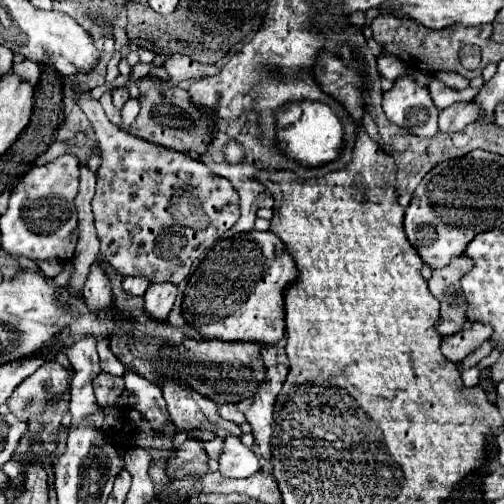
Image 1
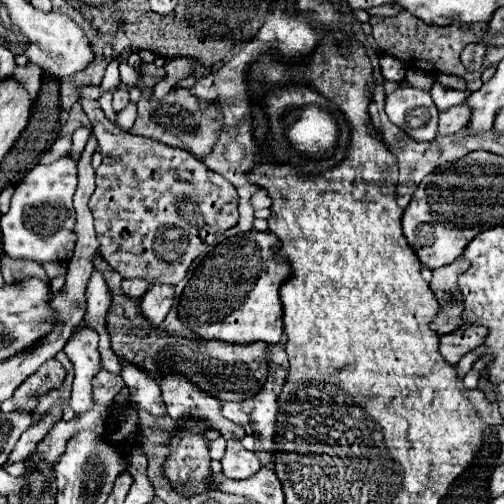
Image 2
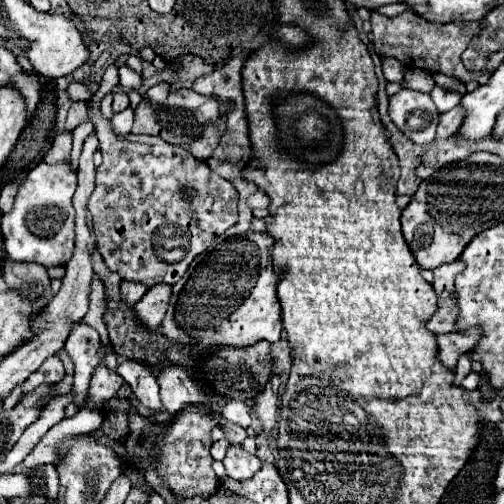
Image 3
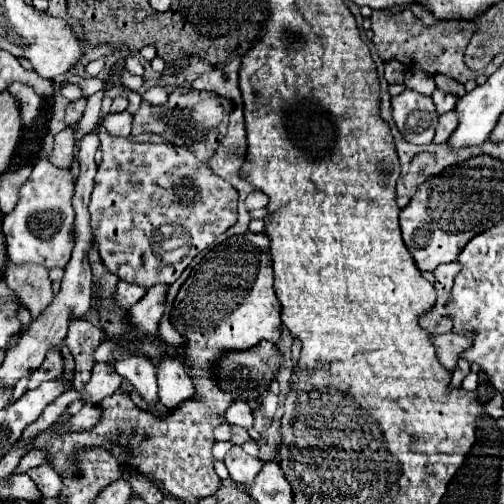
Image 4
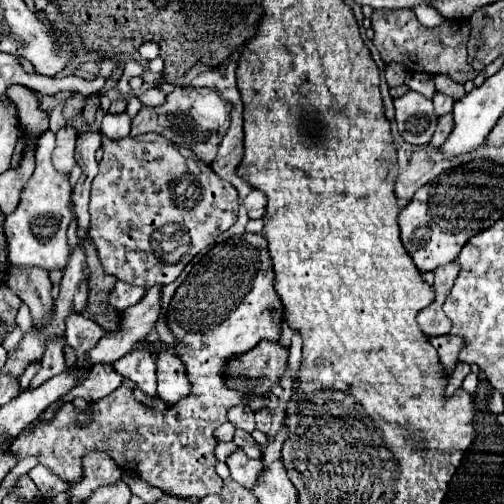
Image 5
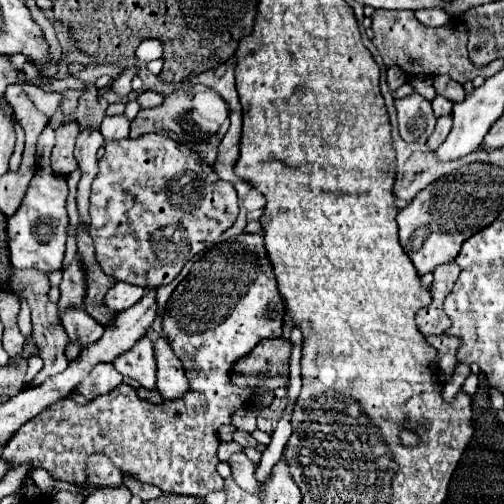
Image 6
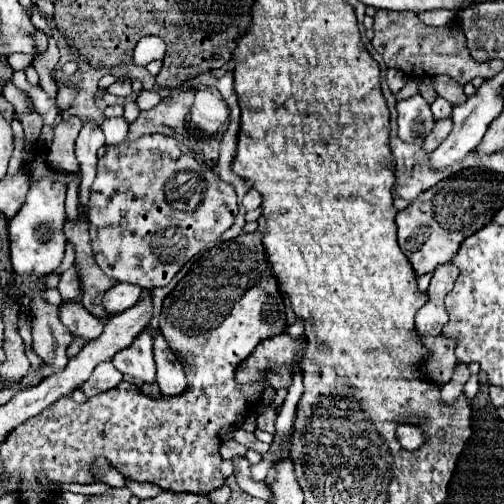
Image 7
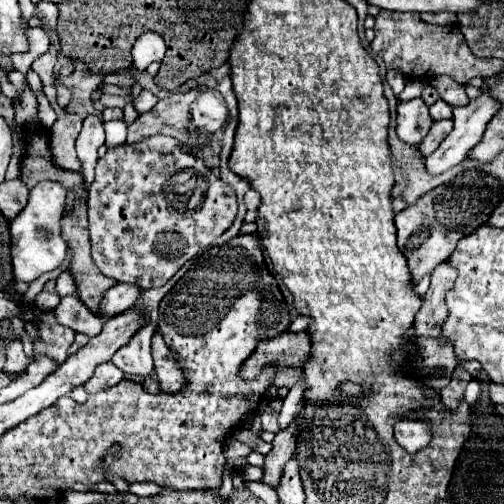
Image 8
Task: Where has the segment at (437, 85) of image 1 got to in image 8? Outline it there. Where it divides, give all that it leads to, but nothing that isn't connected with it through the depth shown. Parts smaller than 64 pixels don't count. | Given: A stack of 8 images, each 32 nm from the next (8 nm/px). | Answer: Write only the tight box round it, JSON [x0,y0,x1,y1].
[430,100,452,122]

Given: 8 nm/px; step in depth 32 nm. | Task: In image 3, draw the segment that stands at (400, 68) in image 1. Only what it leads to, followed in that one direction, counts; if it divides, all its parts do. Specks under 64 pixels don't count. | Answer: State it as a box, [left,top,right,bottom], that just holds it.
[382,58,406,84]

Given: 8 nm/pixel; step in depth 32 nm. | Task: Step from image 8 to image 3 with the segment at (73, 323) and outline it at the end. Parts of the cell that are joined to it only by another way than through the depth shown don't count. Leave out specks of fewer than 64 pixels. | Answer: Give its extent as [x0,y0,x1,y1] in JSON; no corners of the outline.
[64,322,100,406]

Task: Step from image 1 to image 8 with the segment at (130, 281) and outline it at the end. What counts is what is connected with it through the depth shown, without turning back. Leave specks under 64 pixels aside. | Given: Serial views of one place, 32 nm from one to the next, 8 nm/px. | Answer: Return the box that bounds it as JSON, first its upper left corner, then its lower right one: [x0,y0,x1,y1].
[98,284,140,320]

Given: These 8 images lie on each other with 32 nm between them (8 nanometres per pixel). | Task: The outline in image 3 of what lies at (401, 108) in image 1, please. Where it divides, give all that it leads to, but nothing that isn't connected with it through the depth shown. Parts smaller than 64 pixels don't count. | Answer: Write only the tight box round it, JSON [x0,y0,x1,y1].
[390,88,438,144]

